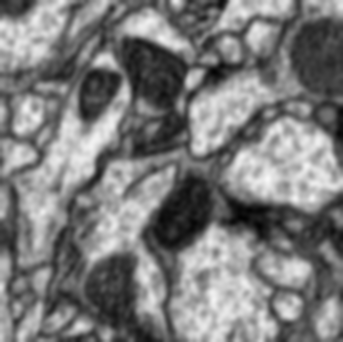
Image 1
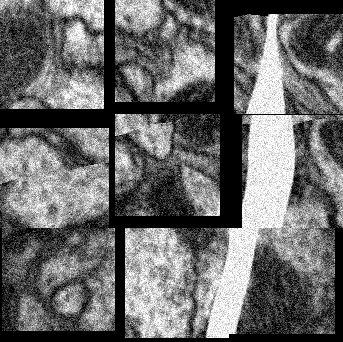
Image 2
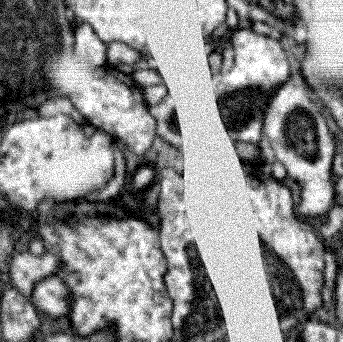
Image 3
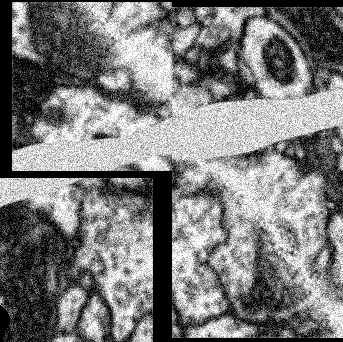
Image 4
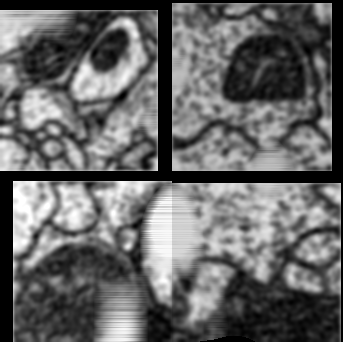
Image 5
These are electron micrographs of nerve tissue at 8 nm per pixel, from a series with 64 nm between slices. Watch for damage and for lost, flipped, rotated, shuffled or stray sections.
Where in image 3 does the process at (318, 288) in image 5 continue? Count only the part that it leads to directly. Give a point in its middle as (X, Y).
(27, 270)

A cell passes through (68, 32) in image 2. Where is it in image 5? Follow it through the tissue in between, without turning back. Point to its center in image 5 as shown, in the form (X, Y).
(77, 209)

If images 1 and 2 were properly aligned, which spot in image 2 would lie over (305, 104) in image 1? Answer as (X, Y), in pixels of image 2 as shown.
(15, 102)

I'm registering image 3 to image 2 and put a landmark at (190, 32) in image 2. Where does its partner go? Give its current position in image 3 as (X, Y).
(252, 27)

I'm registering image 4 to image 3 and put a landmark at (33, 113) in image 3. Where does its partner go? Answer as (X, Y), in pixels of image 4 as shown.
(82, 83)

